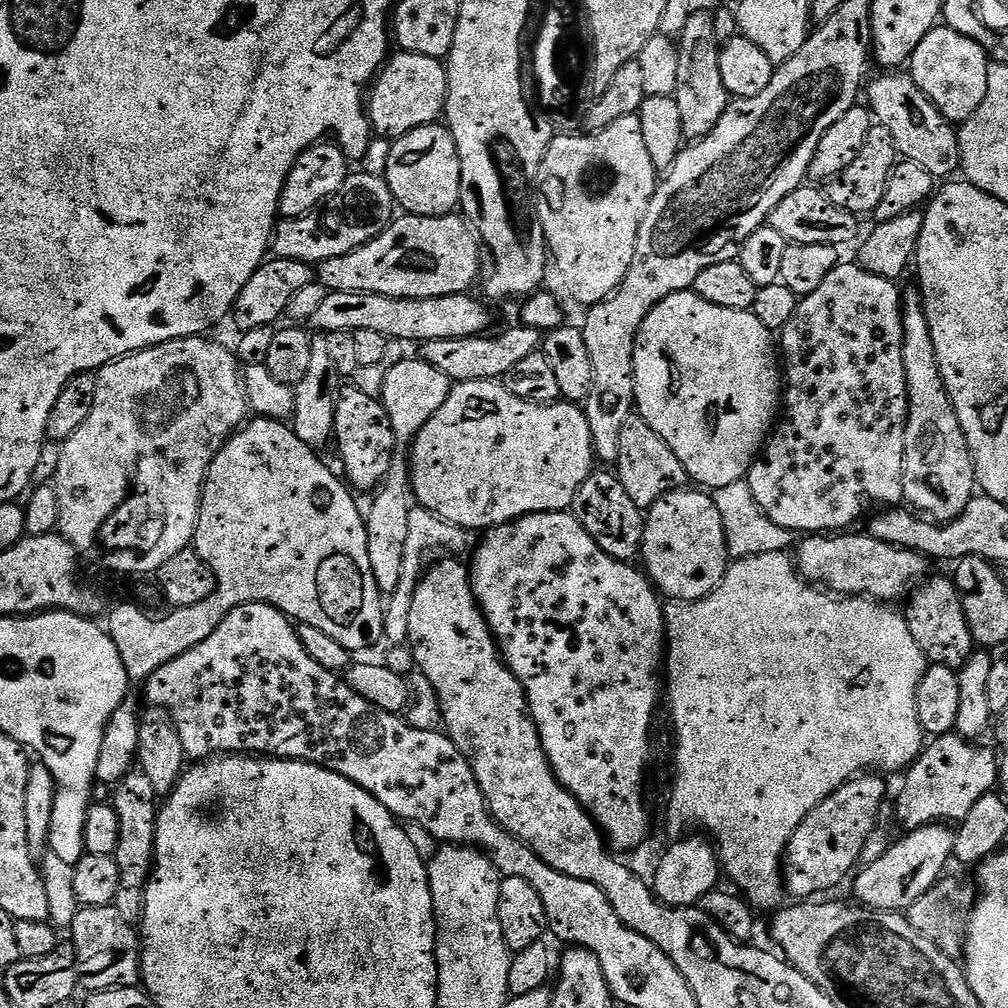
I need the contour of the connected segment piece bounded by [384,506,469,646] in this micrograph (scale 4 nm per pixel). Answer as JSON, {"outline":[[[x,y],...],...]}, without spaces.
{"outline":[[[419,506],[410,508],[410,519],[407,526],[405,553],[402,559],[402,574],[398,588],[387,597],[384,610],[384,634],[387,643],[408,643],[408,627],[410,626],[410,606],[414,603],[414,590],[420,584],[429,567],[449,554],[460,554],[468,544],[469,533],[454,522],[446,522],[438,514]]]}

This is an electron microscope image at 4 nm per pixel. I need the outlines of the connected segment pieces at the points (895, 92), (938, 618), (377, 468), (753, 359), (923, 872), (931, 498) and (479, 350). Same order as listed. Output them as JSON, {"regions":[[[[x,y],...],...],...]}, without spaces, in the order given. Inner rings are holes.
{"regions":[[[[888,70],[866,88],[867,107],[873,117],[886,130],[890,130],[892,143],[897,153],[910,162],[918,162],[925,170],[937,178],[952,178],[961,171],[960,138],[954,124],[928,100],[926,94],[904,70]]],[[[929,575],[911,593],[907,604],[906,619],[910,635],[914,637],[914,642],[918,642],[918,650],[922,650],[929,665],[937,664],[959,670],[972,656],[974,645],[970,626],[966,626],[966,610],[962,610],[955,579]]],[[[361,386],[341,387],[334,412],[334,444],[340,447],[340,460],[344,463],[342,476],[348,487],[357,493],[375,493],[384,483],[396,444],[390,414],[379,395]]],[[[689,290],[670,294],[642,322],[640,333],[636,336],[636,349],[634,350],[634,378],[636,379],[636,406],[635,411],[678,454],[678,462],[688,471],[689,477],[693,481],[697,480],[697,485],[708,490],[715,490],[720,487],[730,486],[731,483],[738,483],[747,477],[752,469],[752,463],[758,459],[774,425],[778,420],[778,413],[782,408],[782,360],[778,355],[777,345],[774,343],[774,334],[752,311],[739,312],[738,310],[726,310],[722,306],[714,306],[706,302],[701,296],[697,296],[695,291]]],[[[947,823],[927,824],[921,828],[905,831],[903,834],[905,836],[897,844],[890,845],[877,860],[870,861],[868,865],[865,863],[855,873],[857,896],[855,899],[863,907],[873,908],[879,912],[903,913],[910,905],[916,904],[928,891],[935,888],[945,875],[944,867],[948,863],[950,865],[953,863],[956,833]]],[[[905,291],[904,346],[902,364],[906,366],[908,421],[904,427],[902,486],[904,500],[911,511],[933,521],[956,520],[977,495],[976,467],[962,430],[954,402],[946,390],[942,370],[938,370],[938,354],[934,354],[934,338],[930,338],[930,322],[924,313],[919,291]]],[[[515,327],[506,329],[501,336],[481,334],[466,338],[438,338],[423,341],[422,359],[446,374],[452,382],[499,381],[507,372],[514,370],[518,362],[530,358],[530,354],[539,352],[542,348],[542,334],[537,328]]]]}

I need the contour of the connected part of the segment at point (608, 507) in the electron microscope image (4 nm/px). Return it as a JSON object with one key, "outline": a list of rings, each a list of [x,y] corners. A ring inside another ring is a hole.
{"outline":[[[593,471],[592,476],[582,482],[571,511],[586,530],[586,534],[590,534],[590,538],[594,538],[594,542],[598,542],[598,546],[602,546],[602,550],[610,554],[610,558],[625,562],[635,561],[635,556],[637,559],[644,550],[645,513],[634,506],[630,494],[626,494],[626,486],[622,486],[615,471],[600,471]]]}

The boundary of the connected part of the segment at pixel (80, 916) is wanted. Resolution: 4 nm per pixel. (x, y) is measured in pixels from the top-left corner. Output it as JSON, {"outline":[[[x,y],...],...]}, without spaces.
{"outline":[[[81,907],[70,927],[70,943],[76,950],[76,964],[80,968],[83,987],[88,987],[89,993],[110,990],[111,988],[135,988],[141,983],[142,973],[140,970],[140,953],[142,940],[132,928],[127,916],[120,911],[119,907],[110,908],[86,908]]]}

